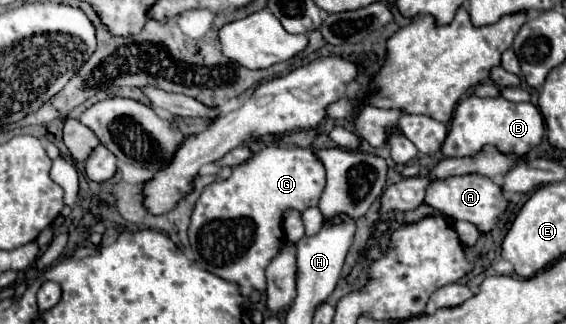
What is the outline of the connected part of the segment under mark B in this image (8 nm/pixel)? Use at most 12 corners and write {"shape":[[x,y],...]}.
{"shape":[[470,95],[454,109],[442,153],[494,145],[524,157],[542,141],[532,103]]}

